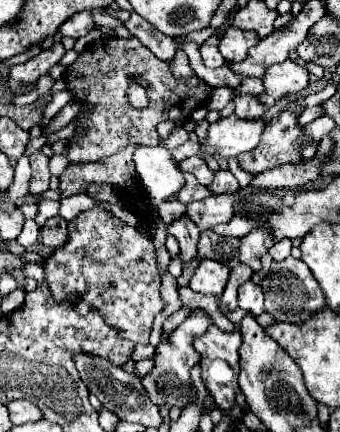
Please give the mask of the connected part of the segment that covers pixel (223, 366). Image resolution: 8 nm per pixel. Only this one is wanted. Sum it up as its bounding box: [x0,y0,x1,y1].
[196,323,242,413]

